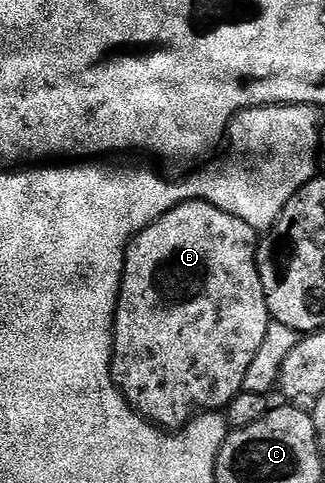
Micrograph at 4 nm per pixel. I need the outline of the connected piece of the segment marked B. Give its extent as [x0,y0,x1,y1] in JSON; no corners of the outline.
[113,202,271,432]

